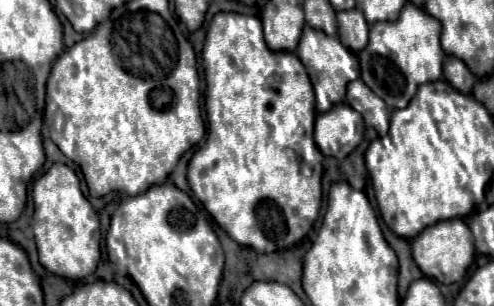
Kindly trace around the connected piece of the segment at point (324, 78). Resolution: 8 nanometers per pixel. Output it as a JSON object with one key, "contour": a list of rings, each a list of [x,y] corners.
{"contour":[[[311,26],[303,28],[299,46],[297,46],[297,56],[307,68],[307,74],[311,78],[313,90],[315,90],[315,102],[317,102],[317,112],[327,112],[333,104],[339,104],[345,100],[345,90],[347,84],[359,78],[359,60],[357,54],[351,54],[337,38],[327,36],[321,30],[315,30]]]}

